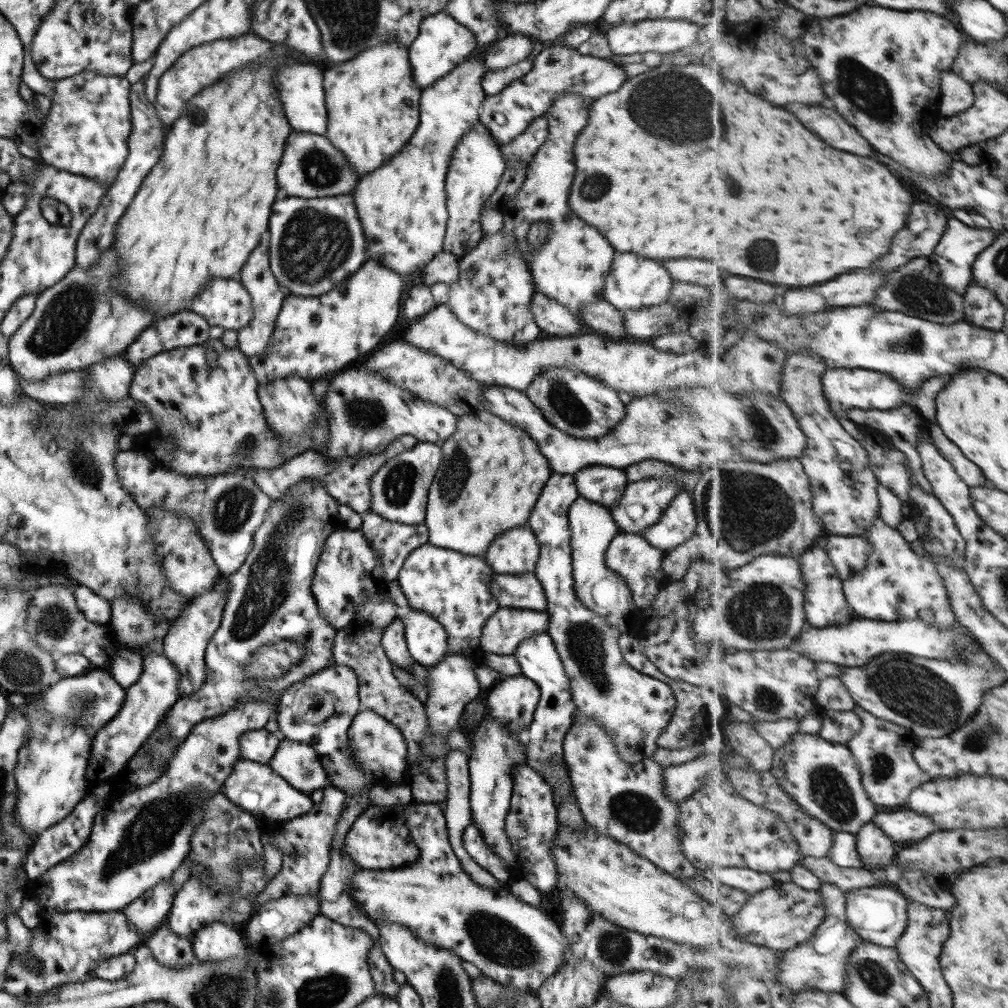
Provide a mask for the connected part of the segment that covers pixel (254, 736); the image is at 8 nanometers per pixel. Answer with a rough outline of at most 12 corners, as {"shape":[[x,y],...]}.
{"shape":[[264,728],[244,732],[240,758],[268,764],[281,740]]}

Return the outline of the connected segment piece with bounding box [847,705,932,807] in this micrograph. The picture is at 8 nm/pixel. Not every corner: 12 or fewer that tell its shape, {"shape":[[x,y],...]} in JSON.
{"shape":[[859,705],[847,745],[879,806],[906,804],[932,780],[922,738]]}

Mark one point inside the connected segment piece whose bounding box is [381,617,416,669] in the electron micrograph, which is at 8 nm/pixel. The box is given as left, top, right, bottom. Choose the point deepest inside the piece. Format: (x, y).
(393, 641)

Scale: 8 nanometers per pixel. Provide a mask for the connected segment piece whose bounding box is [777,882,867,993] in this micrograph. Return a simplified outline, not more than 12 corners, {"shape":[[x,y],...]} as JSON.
{"shape":[[823,882],[828,917],[785,950],[783,981],[798,993],[844,993],[850,958],[867,941],[849,923],[848,894]]}

